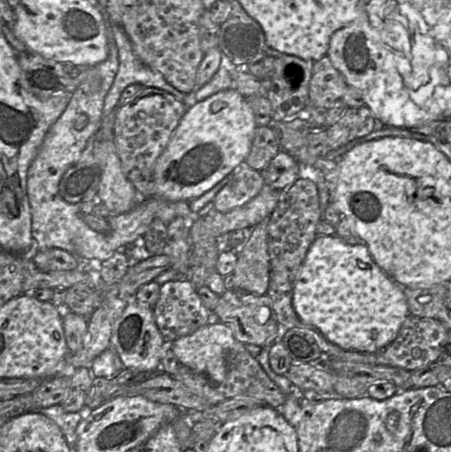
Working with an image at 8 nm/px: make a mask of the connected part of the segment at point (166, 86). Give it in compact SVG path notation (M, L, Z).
M112 23L112 30L118 49L119 67L112 87L104 100L103 116L119 106L122 92L131 84L164 90L183 102L187 94L173 87L161 73L146 65L135 54L122 26Z

